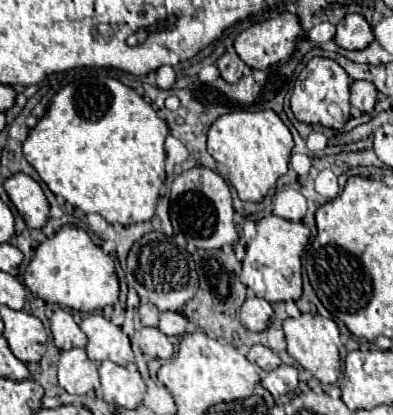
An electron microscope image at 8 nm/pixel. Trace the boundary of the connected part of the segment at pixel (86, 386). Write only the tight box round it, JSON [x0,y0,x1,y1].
[58,349,98,395]

